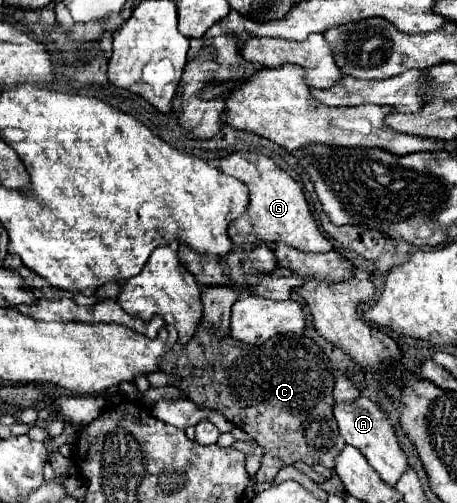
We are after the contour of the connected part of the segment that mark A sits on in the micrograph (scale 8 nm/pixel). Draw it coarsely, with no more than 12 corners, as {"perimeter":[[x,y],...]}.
{"perimeter":[[366,396],[336,402],[346,444],[396,484],[408,466],[386,414]]}

